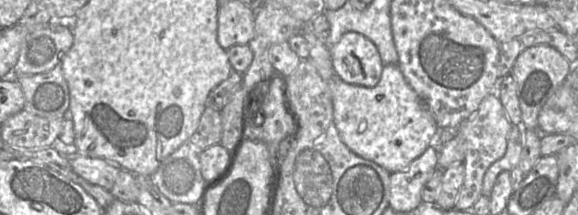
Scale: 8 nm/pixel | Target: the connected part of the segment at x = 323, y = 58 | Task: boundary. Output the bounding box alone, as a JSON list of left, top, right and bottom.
[302,25,439,173]

